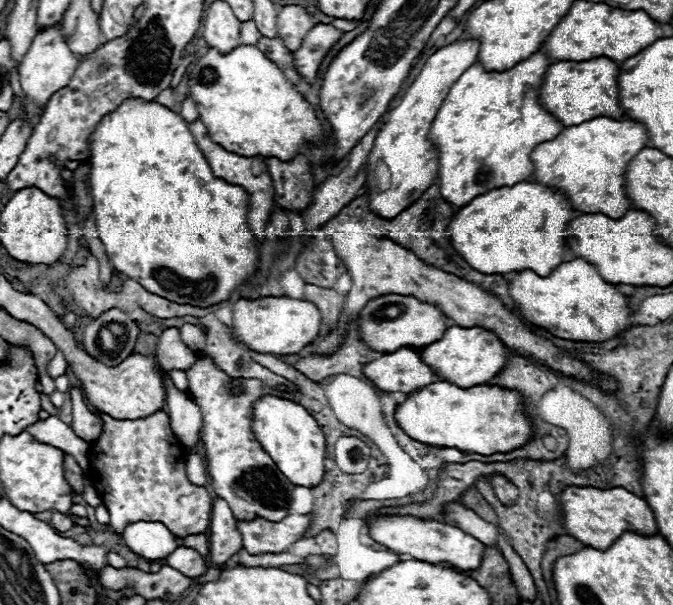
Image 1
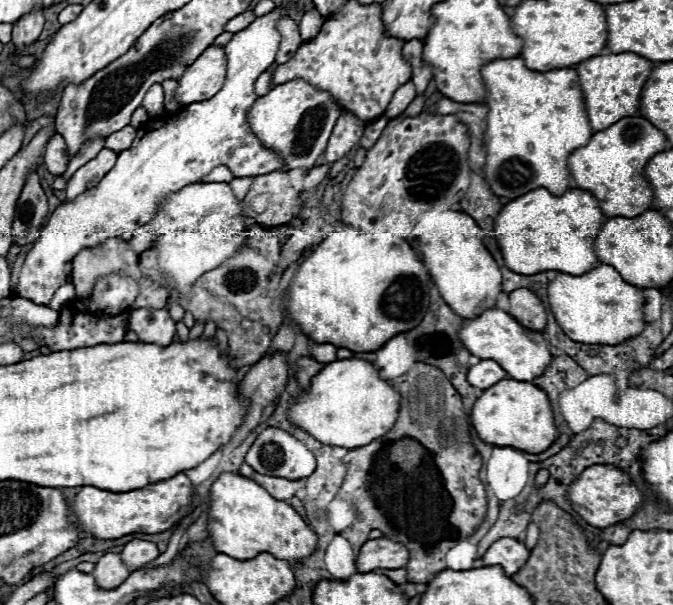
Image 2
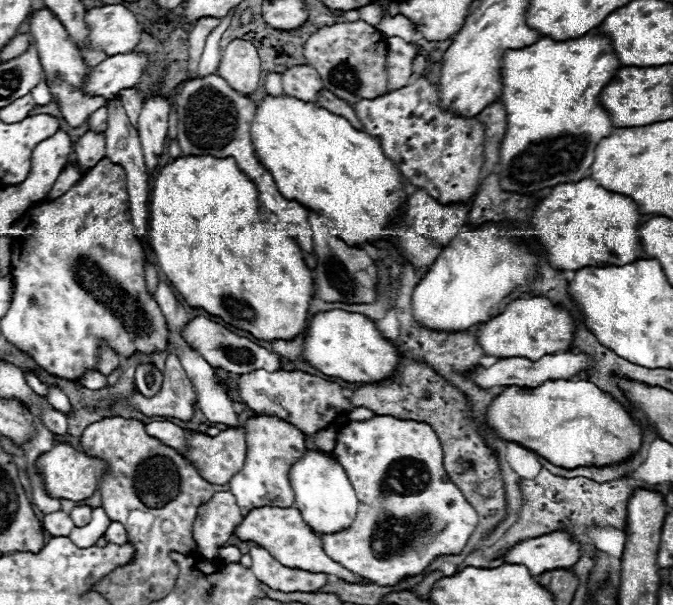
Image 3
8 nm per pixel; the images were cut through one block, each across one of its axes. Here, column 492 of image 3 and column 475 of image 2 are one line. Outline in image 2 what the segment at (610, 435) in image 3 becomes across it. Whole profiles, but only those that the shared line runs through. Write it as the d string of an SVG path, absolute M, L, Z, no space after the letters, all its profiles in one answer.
M512 378L496 382L478 396L470 418L478 438L494 446L512 446L530 454L540 454L558 438L548 396L530 382L520 382Z

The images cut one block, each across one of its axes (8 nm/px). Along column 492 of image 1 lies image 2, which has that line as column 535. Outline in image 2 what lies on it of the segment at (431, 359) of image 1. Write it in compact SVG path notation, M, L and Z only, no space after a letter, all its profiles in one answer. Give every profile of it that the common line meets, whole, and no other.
M498 308L484 310L478 318L472 318L472 320L464 318L462 326L458 330L458 336L460 336L462 344L466 346L466 350L470 350L472 356L494 358L494 362L498 362L506 370L506 374L514 380L530 382L532 378L542 376L542 372L546 370L546 366L552 360L552 354L546 350L544 336L540 332L522 328L510 314L506 314L504 310L498 310Z

